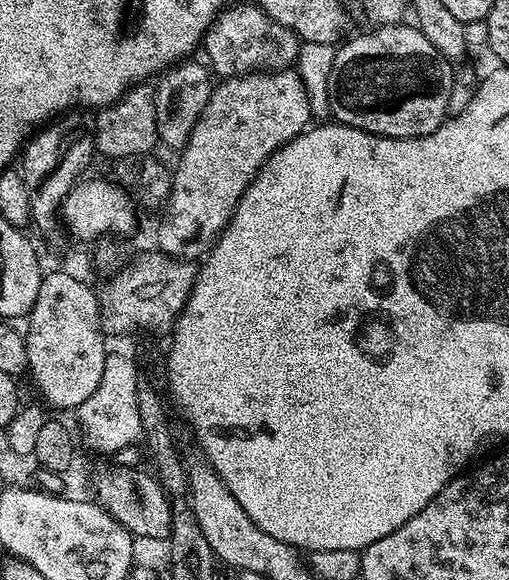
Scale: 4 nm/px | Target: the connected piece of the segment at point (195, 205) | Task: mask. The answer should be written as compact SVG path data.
M295 68L257 71L246 73L243 77L221 80L213 88L187 137L179 154L180 166L171 170L172 192L169 193L166 208L163 210L165 213L164 222L160 225L159 252L165 257L177 259L203 258L220 232L228 225L237 203L250 188L262 166L287 141L293 141L299 133L309 128L312 120L312 108L308 102L306 87Z

